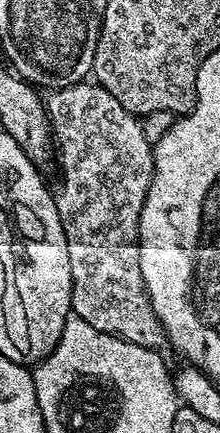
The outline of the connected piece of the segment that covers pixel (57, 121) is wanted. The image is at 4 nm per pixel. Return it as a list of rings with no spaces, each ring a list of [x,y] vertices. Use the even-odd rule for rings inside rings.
[[[85,80],[67,86],[61,90],[51,91],[47,95],[46,105],[48,108],[48,123],[52,125],[52,141],[54,143],[54,162],[60,165],[60,187],[55,187],[54,197],[58,216],[62,220],[62,232],[66,232],[66,252],[70,252],[70,276],[72,277],[72,314],[75,317],[86,320],[98,332],[106,332],[115,338],[126,340],[130,344],[138,344],[142,348],[160,350],[166,342],[166,335],[154,308],[150,304],[150,296],[146,292],[146,284],[142,280],[142,268],[140,267],[140,217],[142,216],[142,204],[146,200],[146,192],[152,183],[152,151],[153,143],[148,142],[144,130],[140,127],[141,119],[130,113],[106,88],[102,88],[95,81]]]

